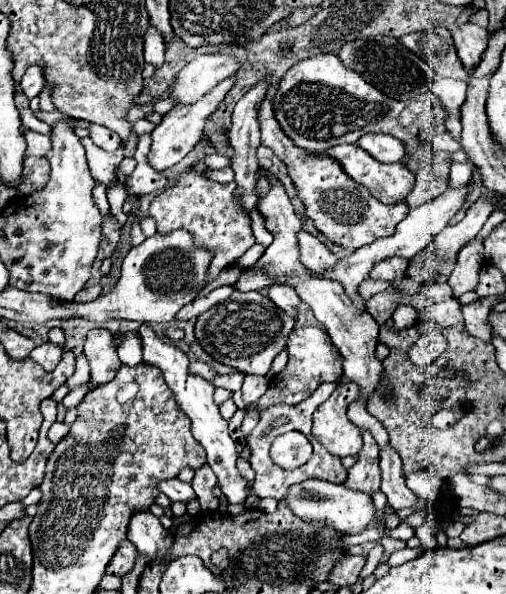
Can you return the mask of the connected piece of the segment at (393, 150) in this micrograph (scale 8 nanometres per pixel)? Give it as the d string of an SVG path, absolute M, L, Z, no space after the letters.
M365 134L357 140L357 146L367 150L379 162L401 162L405 156L405 144L389 134Z

